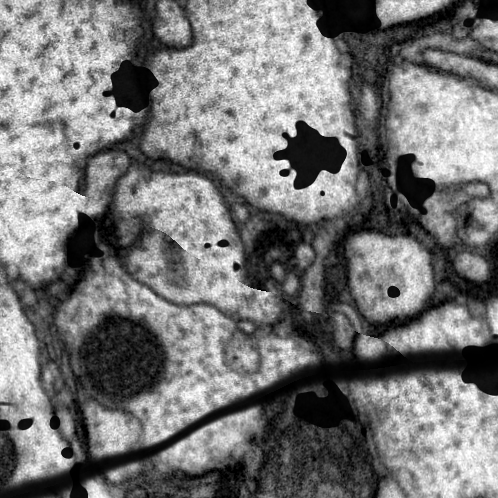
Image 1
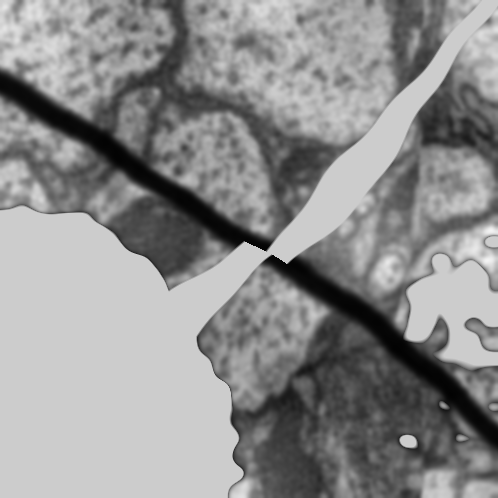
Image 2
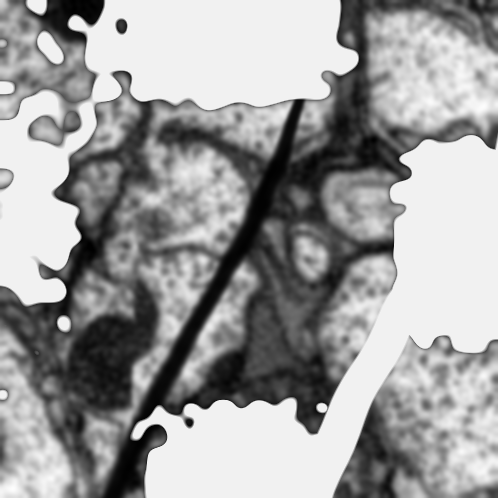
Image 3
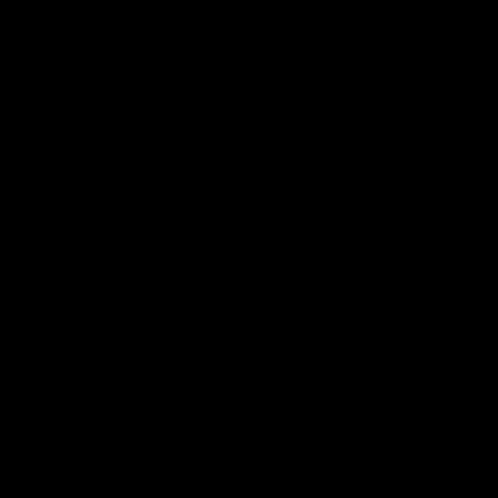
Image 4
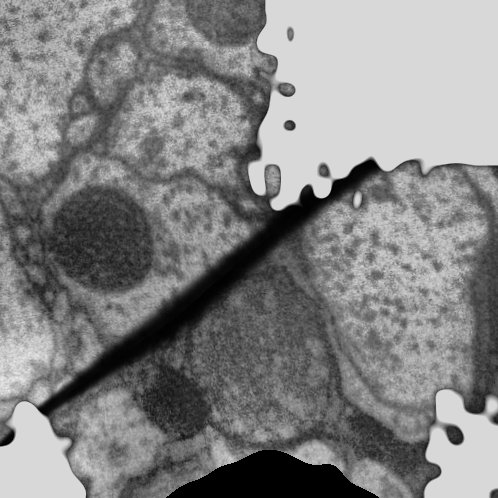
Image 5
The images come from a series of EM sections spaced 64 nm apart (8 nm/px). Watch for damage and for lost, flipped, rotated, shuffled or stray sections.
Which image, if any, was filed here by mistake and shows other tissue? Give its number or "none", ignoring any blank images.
none

